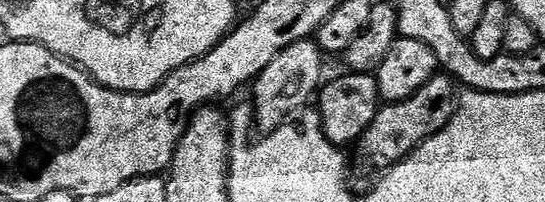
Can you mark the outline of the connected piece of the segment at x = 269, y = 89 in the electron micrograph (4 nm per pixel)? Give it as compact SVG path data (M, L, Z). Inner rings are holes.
M316 40L300 41L291 43L271 63L267 63L264 71L252 82L253 101L251 108L255 118L255 125L262 134L268 135L275 132L279 126L286 124L293 112L304 110L309 100L314 100L315 94L322 88L321 68L324 67L326 58ZM297 109L297 110L296 110Z

